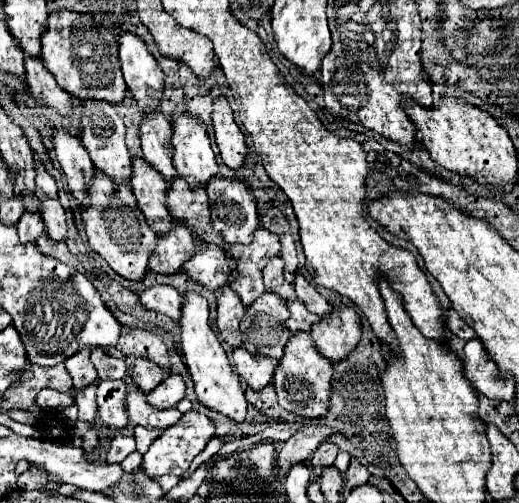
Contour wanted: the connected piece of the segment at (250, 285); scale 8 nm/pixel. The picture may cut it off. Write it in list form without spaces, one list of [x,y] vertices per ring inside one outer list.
[[[261,226],[253,232],[251,244],[223,244],[223,250],[231,266],[229,286],[247,306],[265,292],[263,268],[271,256],[279,254],[279,236]]]

